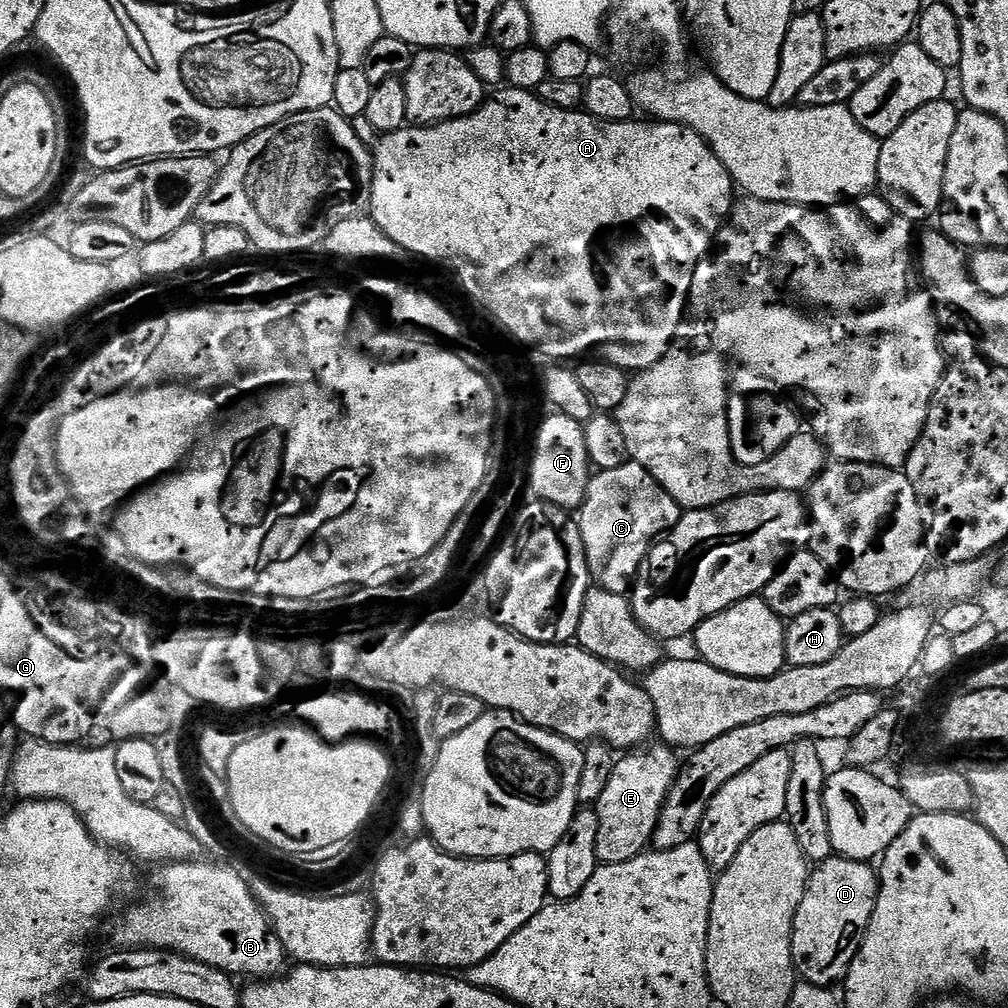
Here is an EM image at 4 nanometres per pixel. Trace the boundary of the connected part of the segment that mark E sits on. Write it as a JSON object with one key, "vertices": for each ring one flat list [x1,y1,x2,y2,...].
{"vertices":[[652,742,647,746,641,746,635,750,629,751,627,754,621,755,617,759,616,765,614,766,614,774,610,774,610,783,606,785,606,790,602,793,602,798,597,800,594,807,598,814,598,846,596,847,596,859,600,864,617,864,618,862,630,862,630,858,635,856,641,856,643,852,651,845,652,835,654,830,658,826,658,818,662,814,662,806,666,802,666,798,670,794,670,790,676,782,676,777,681,772,681,761,676,761,677,753,673,751,669,745,663,742]]}

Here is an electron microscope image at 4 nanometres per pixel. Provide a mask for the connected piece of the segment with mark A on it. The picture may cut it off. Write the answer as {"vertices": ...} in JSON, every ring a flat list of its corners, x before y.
{"vertices":[[511,86,505,87,496,96,496,100,489,99,480,105,477,112,470,113,469,116,455,116,453,120,443,120,440,124,429,124,427,126,405,126,399,128,397,132,385,132,379,137,380,145,374,148,374,167,372,169,372,202,370,205,370,215,372,221,376,223,384,233,394,241,405,245,406,249,413,255,420,255,423,258,430,258,434,254,442,254,448,262,458,260,464,264,460,268,460,280,467,288,468,292,484,303,495,304,501,317,511,324,517,334,522,334,524,340,537,340,540,348,544,348,549,357,555,358,560,362,568,362,575,352,601,352,603,359,609,364,623,368,632,374,639,374,645,368,654,366,666,354,666,350,676,341,676,331,678,326,684,320,684,314,688,310,688,295,690,286,694,282,694,270,700,265,701,260,705,259,713,251,714,241,721,228,724,227,729,216,732,215,734,199,734,185,732,176,722,166,718,154,714,154,711,146,705,142,700,135,692,128,686,128,682,124,666,124,663,122,648,122,652,124,643,124,639,118,631,120,598,120,594,116,589,116,587,111,573,110,571,108,559,108,553,104,548,104,540,99,535,91,527,92,521,88]]}

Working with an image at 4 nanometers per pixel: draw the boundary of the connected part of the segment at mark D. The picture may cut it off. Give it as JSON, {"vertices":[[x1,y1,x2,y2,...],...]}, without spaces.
{"vertices":[[834,854,815,865,792,927,792,957,801,981,824,987,843,981,862,946,879,893,880,878,871,863]]}

